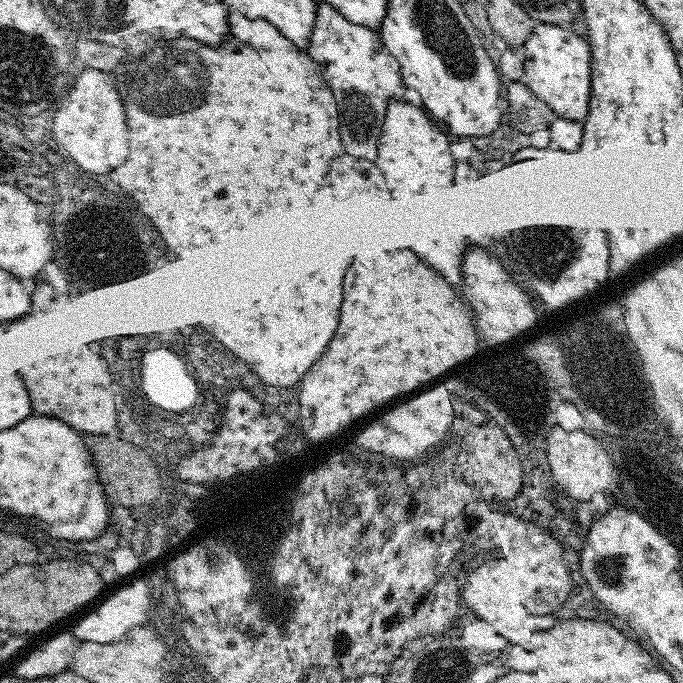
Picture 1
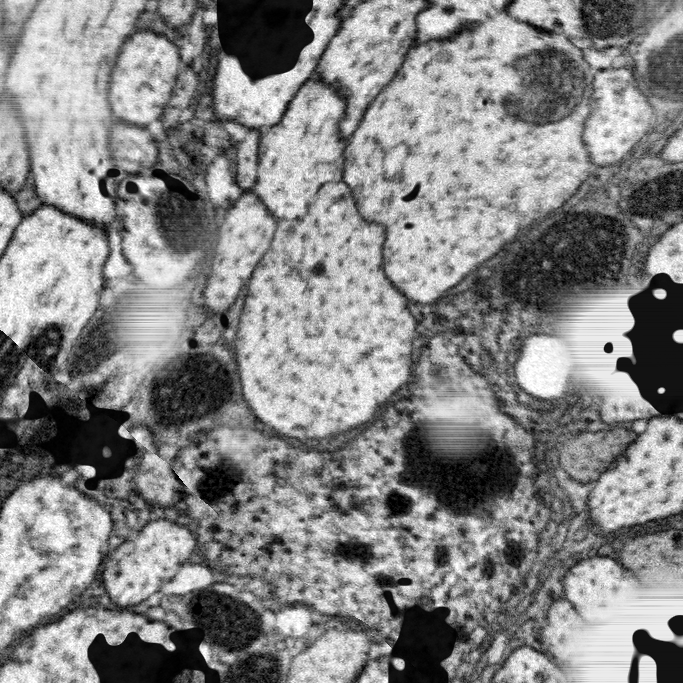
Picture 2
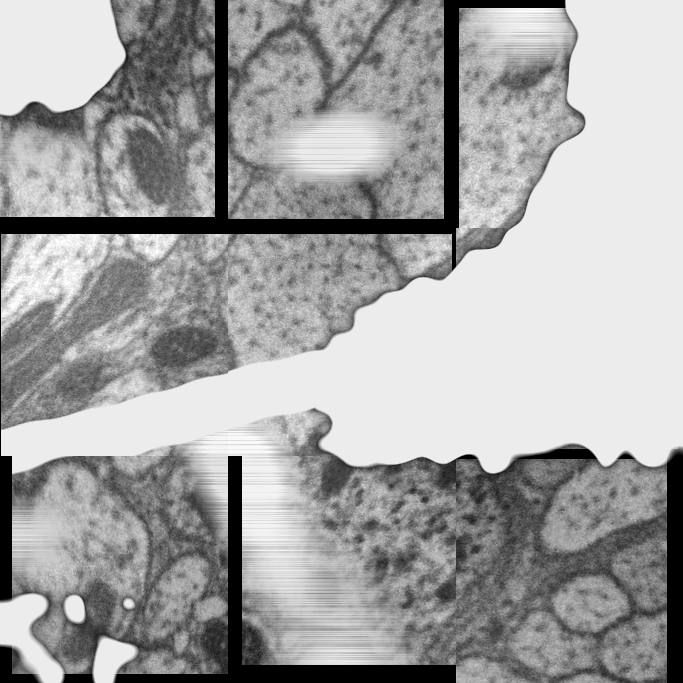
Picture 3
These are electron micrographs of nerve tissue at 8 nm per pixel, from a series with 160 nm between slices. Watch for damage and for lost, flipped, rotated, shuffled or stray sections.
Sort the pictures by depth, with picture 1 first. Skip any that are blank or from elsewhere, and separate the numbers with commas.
1, 2, 3

